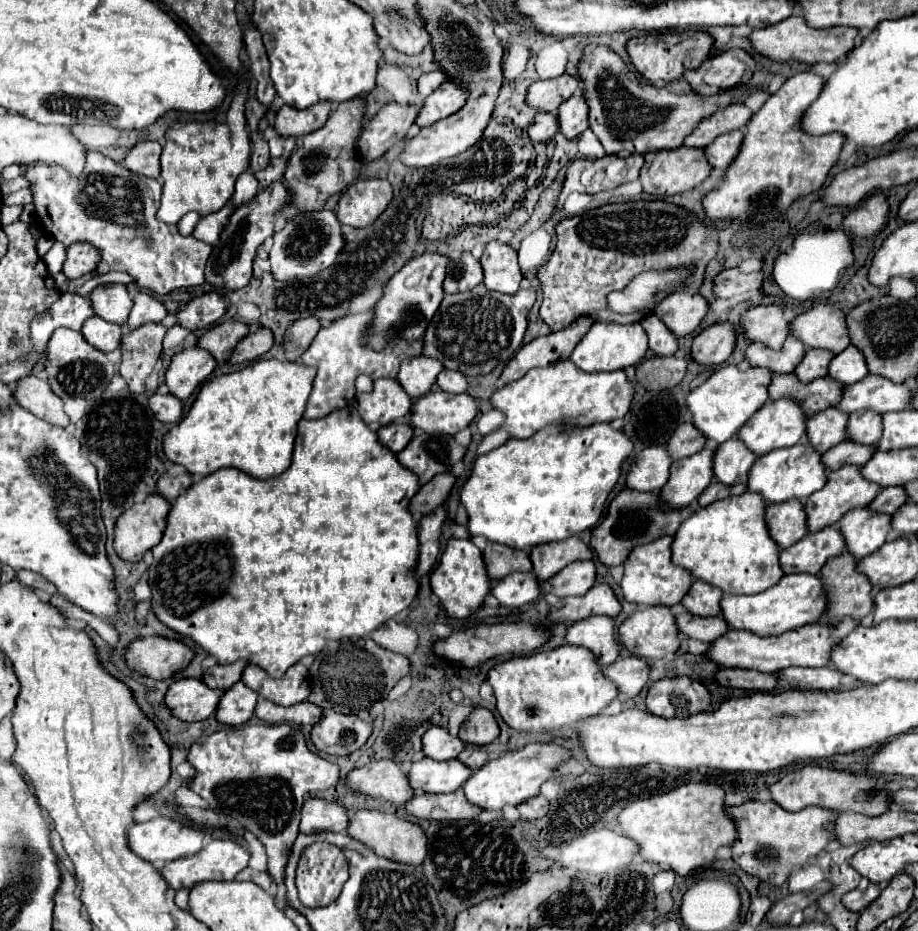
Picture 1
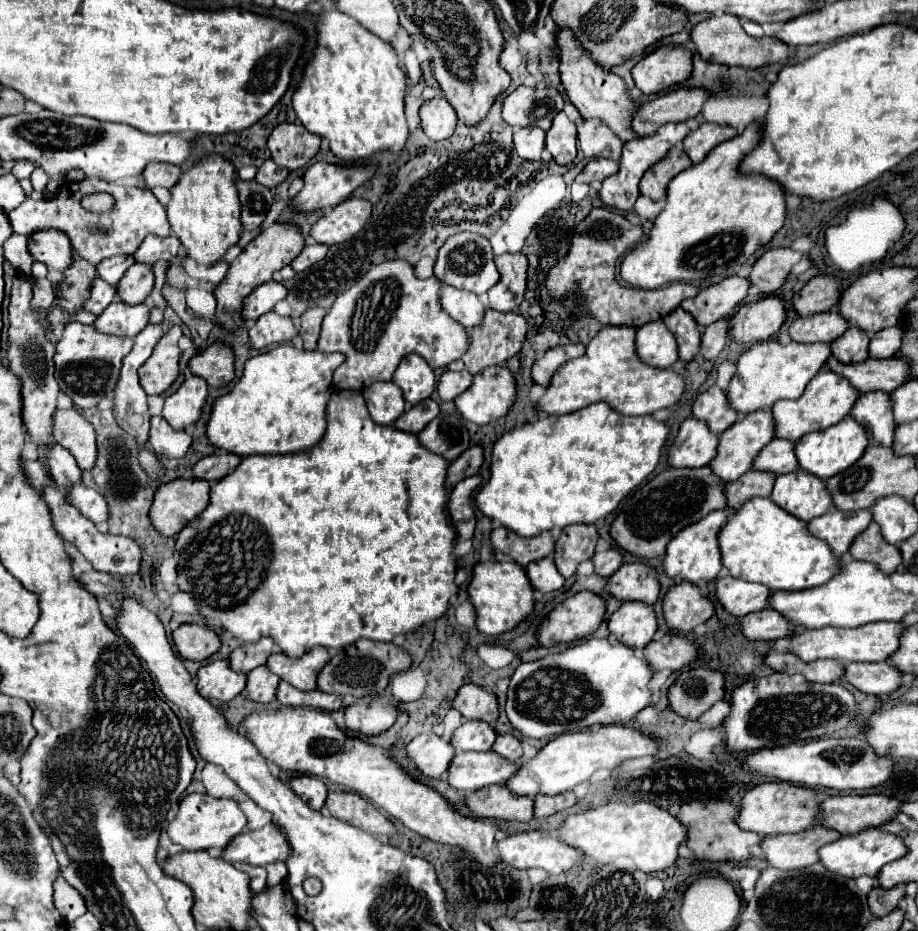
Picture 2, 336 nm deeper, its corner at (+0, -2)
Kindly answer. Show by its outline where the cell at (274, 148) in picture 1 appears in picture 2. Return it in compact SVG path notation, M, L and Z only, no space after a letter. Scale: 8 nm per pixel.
M268 158L260 168L258 168L258 174L256 174L256 182L266 186L266 188L274 188L278 186L280 182L284 182L288 178L288 170L278 166L272 158Z

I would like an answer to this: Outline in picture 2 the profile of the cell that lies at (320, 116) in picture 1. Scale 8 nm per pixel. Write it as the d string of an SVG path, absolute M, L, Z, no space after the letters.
M278 124L268 138L268 150L272 152L274 162L288 170L306 166L318 148L320 136L306 132L300 124Z

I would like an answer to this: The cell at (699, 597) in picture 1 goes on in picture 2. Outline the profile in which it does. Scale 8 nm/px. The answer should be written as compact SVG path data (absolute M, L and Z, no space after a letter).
M724 576L716 580L716 600L732 616L746 616L766 608L770 590L764 584L754 584L738 580L734 576Z

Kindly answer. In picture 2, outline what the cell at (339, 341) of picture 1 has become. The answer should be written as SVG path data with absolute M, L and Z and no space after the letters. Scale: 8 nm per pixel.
M386 260L370 268L370 272L366 272L366 276L362 276L350 290L340 294L332 310L324 316L322 334L318 340L320 352L340 352L346 356L344 364L340 364L334 370L332 386L336 390L360 390L360 388L364 390L372 382L392 380L392 374L398 368L400 360L414 352L420 354L434 370L446 366L448 362L458 360L468 348L468 338L464 328L438 308L438 288L440 288L438 278L432 276L420 280L414 276L414 270L408 262Z

